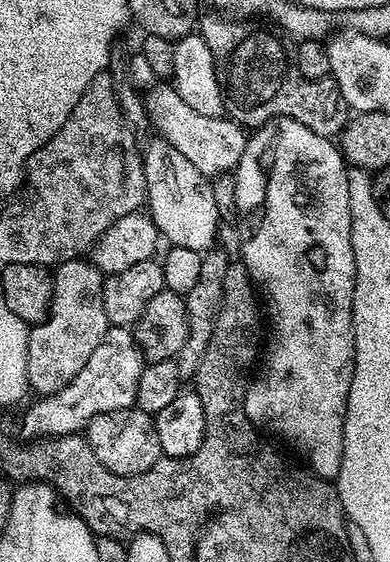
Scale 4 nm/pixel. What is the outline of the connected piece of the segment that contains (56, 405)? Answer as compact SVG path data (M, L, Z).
M107 326L100 345L84 361L84 369L68 381L64 389L51 395L35 398L34 404L22 415L22 435L26 441L37 441L55 435L76 435L85 432L86 426L100 413L112 413L136 404L136 385L144 366L142 350L134 340L130 327Z

